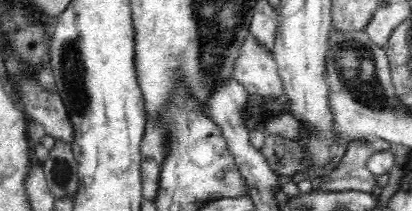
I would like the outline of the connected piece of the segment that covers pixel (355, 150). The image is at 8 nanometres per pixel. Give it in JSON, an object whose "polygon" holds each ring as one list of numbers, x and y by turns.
{"polygon":[[363,140,350,142,343,159,334,168,318,190,320,191,360,191,369,192,375,187,376,177,369,172,368,160,375,151]]}

